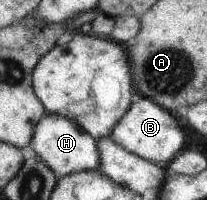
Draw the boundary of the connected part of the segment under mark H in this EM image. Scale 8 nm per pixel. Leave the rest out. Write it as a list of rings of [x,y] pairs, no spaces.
[[[48,113],[40,120],[36,126],[29,152],[40,157],[60,178],[68,176],[70,173],[96,172],[96,169],[101,169],[102,156],[99,140],[92,137],[88,131],[84,131],[76,121],[72,121],[64,115],[58,115],[58,113]]]

